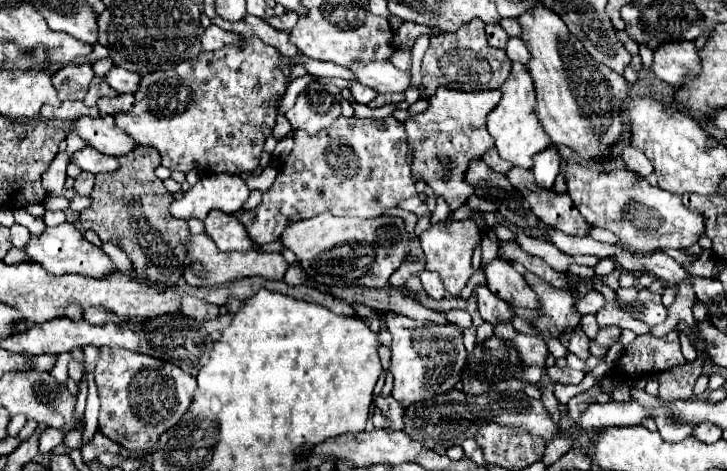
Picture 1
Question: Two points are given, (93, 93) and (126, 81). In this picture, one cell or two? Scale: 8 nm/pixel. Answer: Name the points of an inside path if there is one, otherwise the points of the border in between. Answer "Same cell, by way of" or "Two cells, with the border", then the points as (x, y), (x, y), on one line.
Two cells, with the border (104, 76), (105, 80), (115, 90), (118, 90), (122, 93)

